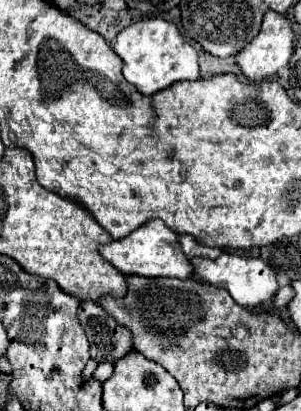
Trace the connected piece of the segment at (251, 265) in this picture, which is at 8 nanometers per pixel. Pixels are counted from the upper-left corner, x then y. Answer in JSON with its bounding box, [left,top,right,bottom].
[193,253,279,309]

